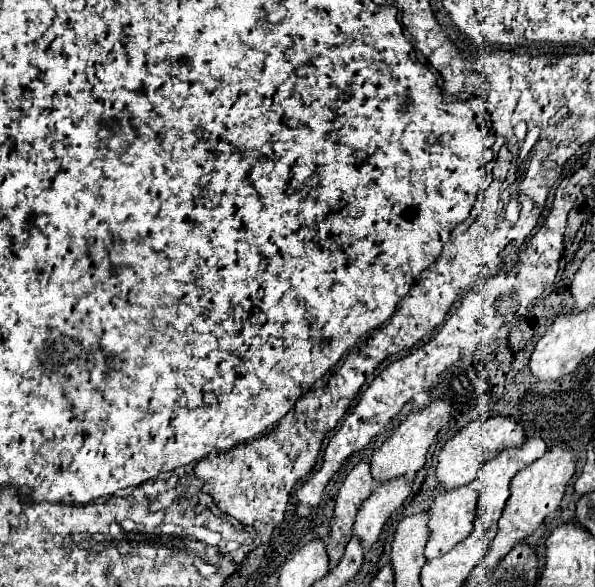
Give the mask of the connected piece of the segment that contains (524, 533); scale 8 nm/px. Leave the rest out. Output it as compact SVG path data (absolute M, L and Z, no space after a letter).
M554 446L540 460L532 462L530 466L526 466L524 470L520 470L512 478L512 482L510 482L510 498L508 498L508 502L504 506L504 512L502 512L500 520L498 520L498 530L496 530L496 536L492 538L490 550L482 560L484 568L492 570L494 566L498 566L500 560L518 542L524 542L528 536L532 536L536 532L536 528L544 522L544 518L560 506L566 484L574 476L574 462L576 462L576 458L566 446Z

